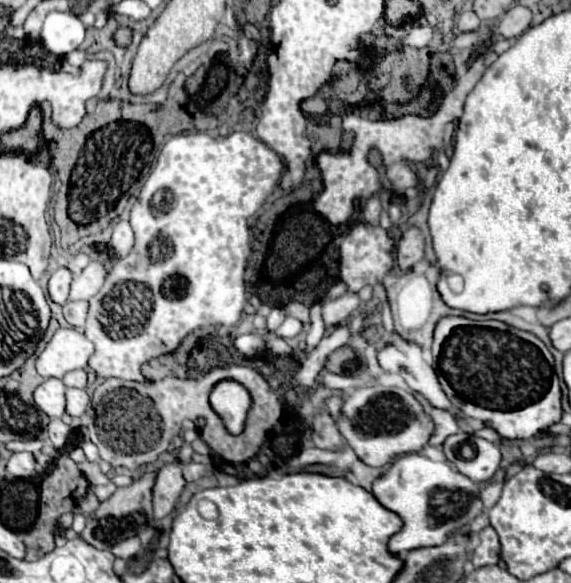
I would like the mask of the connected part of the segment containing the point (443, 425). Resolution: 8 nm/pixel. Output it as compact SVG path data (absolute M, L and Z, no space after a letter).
M416 393L416 397L418 397L418 401L420 401L422 407L424 407L424 411L432 417L432 421L434 421L434 425L436 425L436 427L434 427L434 433L432 433L432 437L430 437L430 445L434 445L436 449L442 449L444 439L446 439L448 435L458 433L460 427L458 427L458 423L454 421L452 415L448 415L446 411L440 411L440 409L430 407L430 403L428 403L422 395Z

